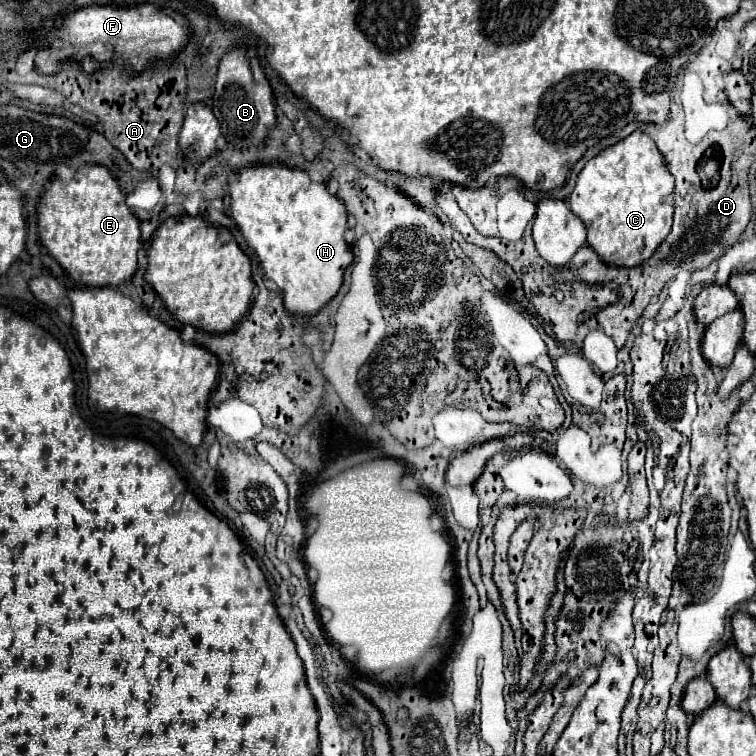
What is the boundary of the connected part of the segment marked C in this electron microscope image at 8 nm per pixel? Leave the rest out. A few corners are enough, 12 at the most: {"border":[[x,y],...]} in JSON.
{"border":[[636,130],[586,162],[568,204],[602,262],[672,228],[674,176]]}

